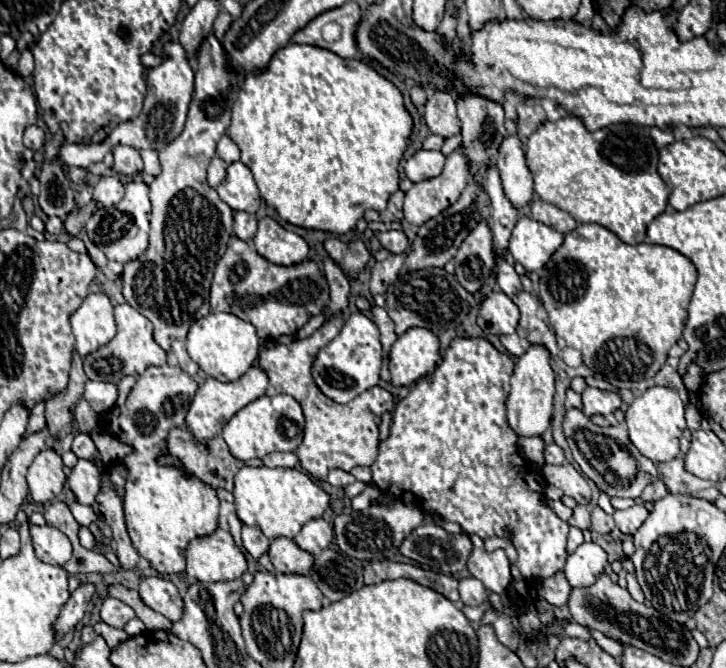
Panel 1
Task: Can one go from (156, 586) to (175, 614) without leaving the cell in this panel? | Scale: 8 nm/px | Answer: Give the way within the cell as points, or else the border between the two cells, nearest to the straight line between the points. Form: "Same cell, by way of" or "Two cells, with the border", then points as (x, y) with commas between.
Same cell, by way of (163, 601)

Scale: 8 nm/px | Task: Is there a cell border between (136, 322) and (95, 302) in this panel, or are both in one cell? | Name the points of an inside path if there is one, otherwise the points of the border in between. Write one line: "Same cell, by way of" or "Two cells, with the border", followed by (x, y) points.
Two cells, with the border (83, 358), (106, 345), (116, 336), (117, 325), (113, 314), (113, 306)

